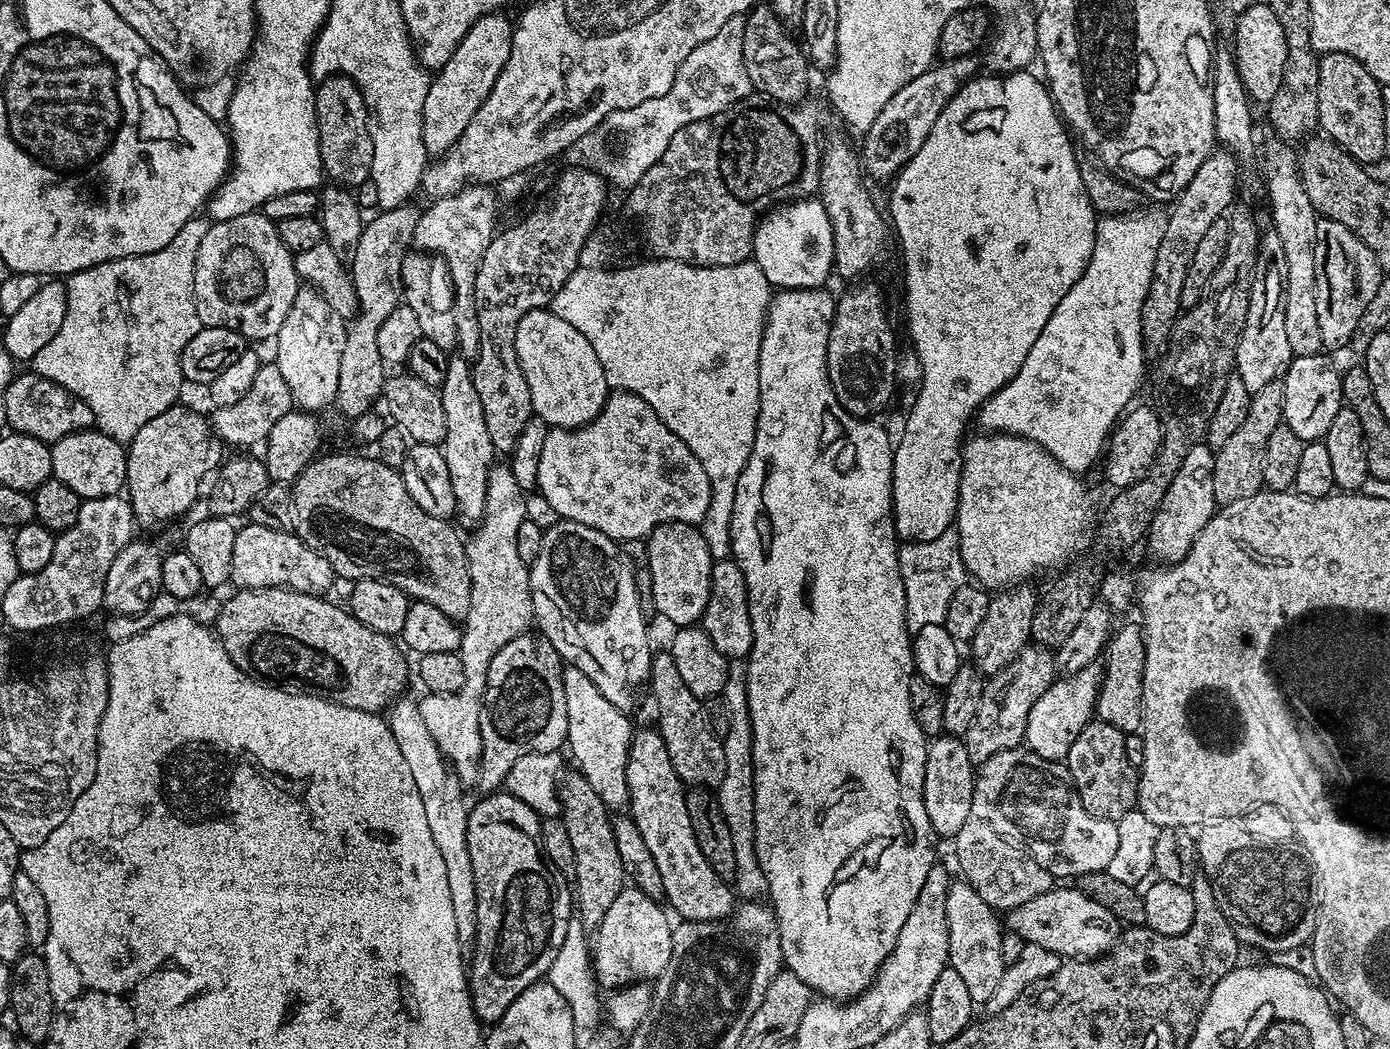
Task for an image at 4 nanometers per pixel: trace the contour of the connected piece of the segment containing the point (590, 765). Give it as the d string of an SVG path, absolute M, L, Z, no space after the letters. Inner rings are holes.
M565 667L564 689L566 690L566 718L568 719L566 748L567 751L572 751L572 760L576 763L573 764L575 771L584 775L586 782L590 782L594 794L598 794L598 798L602 798L602 802L608 809L627 809L629 802L626 766L628 765L628 747L634 731L634 725L628 721L630 719L629 713L614 706L614 702L609 702L602 694L602 690L598 690L598 686L594 686L594 682L590 682L590 678L586 678L586 674L582 674L582 670L577 668Z

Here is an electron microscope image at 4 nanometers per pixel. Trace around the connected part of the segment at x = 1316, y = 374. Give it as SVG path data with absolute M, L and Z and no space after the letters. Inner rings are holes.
M1310 354L1309 356L1293 356L1290 366L1284 371L1282 377L1286 386L1286 406L1284 407L1283 423L1298 434L1306 442L1314 440L1323 440L1326 430L1330 430L1330 422L1338 414L1340 408L1345 407L1344 391L1342 390L1342 372L1332 365L1332 360L1328 354Z

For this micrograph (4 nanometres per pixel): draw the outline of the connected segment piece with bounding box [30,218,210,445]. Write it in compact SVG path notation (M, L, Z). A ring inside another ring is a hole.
M190 219L186 222L186 226L182 226L182 230L178 230L178 234L174 234L174 242L170 242L170 246L162 246L162 250L154 250L154 254L142 254L102 262L98 266L90 266L86 270L75 272L72 276L67 277L66 318L62 318L62 327L58 329L58 334L54 334L54 338L50 338L50 342L46 342L46 346L42 346L42 350L38 350L38 354L30 362L31 371L37 372L42 378L54 382L60 388L65 388L72 396L86 402L86 406L90 406L96 419L95 427L110 438L117 440L119 444L127 445L134 438L134 434L138 434L138 430L142 430L142 426L146 426L146 422L150 422L150 418L158 418L158 414L162 414L179 401L176 399L180 396L180 384L182 385L180 374L182 350L186 350L186 342L190 342L190 338L194 338L194 334L198 334L202 327L194 294L194 266L198 246L202 246L202 238L209 226L207 219Z

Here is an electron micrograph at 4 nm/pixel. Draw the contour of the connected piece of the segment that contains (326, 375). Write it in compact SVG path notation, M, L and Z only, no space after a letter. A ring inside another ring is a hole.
M311 286L301 287L300 293L294 298L294 306L290 306L290 314L286 314L286 322L282 322L282 330L274 338L276 356L274 362L282 374L284 384L290 386L293 403L302 411L320 414L323 408L332 408L336 402L338 376L341 369L342 348L346 343L346 321L342 319L322 298L322 294Z

